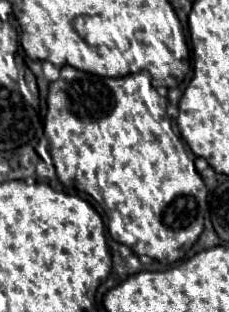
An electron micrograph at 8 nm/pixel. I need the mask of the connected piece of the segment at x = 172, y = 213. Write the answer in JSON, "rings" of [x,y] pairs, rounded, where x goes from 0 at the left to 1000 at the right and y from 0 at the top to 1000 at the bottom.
{"rings":[[[266,215],[266,247],[249,260],[223,266],[223,304],[205,304],[205,369],[192,378],[192,433],[175,446],[205,462],[210,487],[236,522],[249,567],[275,587],[284,612],[301,619],[380,619],[397,625],[415,651],[445,673],[445,699],[463,734],[485,747],[485,760],[537,785],[555,785],[590,817],[642,817],[659,830],[712,837],[712,843],[773,843],[782,830],[808,824],[817,798],[869,766],[878,740],[886,740],[886,683],[904,670],[904,599],[878,567],[878,554],[852,535],[852,497],[799,462],[790,442],[760,423],[751,388],[729,372],[729,324],[712,311],[694,311],[694,298],[677,292],[677,279],[659,272],[659,247],[642,240],[642,228],[607,228],[590,240],[546,240],[546,247],[406,247],[389,234],[362,234],[328,215]]]}

